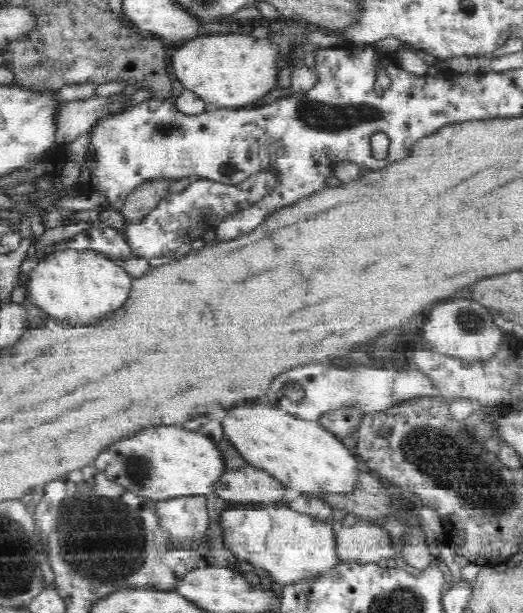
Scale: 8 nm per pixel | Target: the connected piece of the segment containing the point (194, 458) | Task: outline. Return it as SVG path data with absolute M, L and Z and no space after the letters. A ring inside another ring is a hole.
M150 426L138 434L118 440L106 448L94 464L106 476L125 490L163 501L176 497L197 497L214 492L221 476L228 471L228 459L224 458L220 445L212 435L194 432L176 426ZM118 452L124 456L120 458Z

